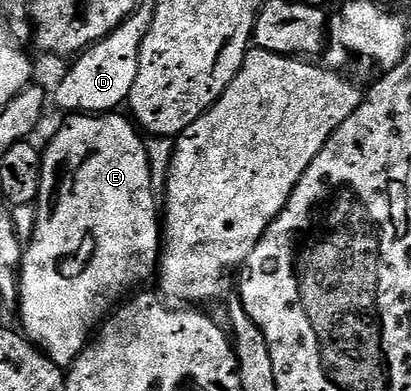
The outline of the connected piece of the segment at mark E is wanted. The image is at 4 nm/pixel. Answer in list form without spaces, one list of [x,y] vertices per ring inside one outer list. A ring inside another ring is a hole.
[[[76,113],[61,122],[57,135],[49,141],[42,151],[44,164],[42,165],[40,197],[36,207],[32,235],[24,247],[24,259],[20,262],[20,273],[18,276],[18,284],[20,283],[20,319],[24,322],[24,327],[22,326],[23,334],[48,356],[51,363],[56,364],[61,369],[71,368],[78,356],[88,346],[94,332],[103,324],[109,312],[125,296],[135,292],[137,288],[144,285],[139,285],[139,283],[144,283],[151,275],[153,278],[157,274],[160,262],[160,248],[162,246],[162,227],[158,222],[158,195],[155,195],[157,192],[152,184],[151,167],[145,142],[143,140],[140,141],[140,136],[142,135],[138,130],[137,124],[131,118],[126,117],[126,119],[123,119],[120,113],[105,113],[103,115]]]

